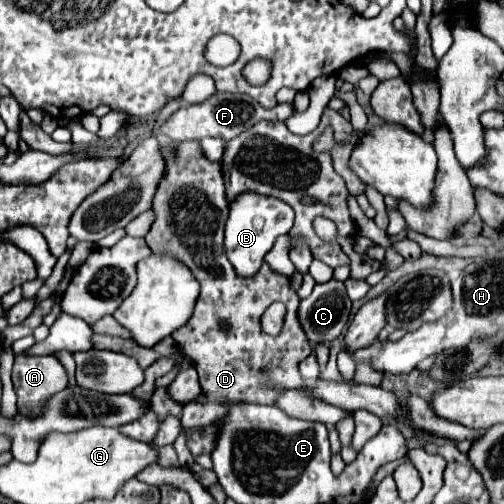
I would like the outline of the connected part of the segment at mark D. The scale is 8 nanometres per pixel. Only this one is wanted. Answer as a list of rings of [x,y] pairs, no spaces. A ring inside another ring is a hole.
[[[196,140],[190,142],[178,142],[174,148],[162,148],[162,156],[170,162],[170,172],[162,174],[162,180],[156,188],[156,196],[152,202],[154,210],[154,224],[146,236],[146,244],[154,254],[170,254],[178,262],[186,264],[194,278],[200,282],[200,296],[194,308],[192,318],[178,330],[172,332],[172,338],[178,342],[184,356],[192,360],[192,364],[198,370],[200,386],[204,390],[204,396],[198,402],[184,406],[184,428],[194,426],[206,426],[212,424],[216,418],[224,416],[228,412],[230,402],[252,402],[252,404],[274,404],[278,392],[288,388],[304,386],[304,380],[298,372],[298,362],[306,358],[312,352],[310,342],[306,340],[306,334],[302,332],[302,324],[298,320],[298,294],[290,288],[290,278],[282,274],[274,274],[266,264],[260,268],[260,272],[252,278],[240,278],[232,264],[226,258],[224,250],[224,224],[228,220],[228,200],[224,192],[224,178],[222,178],[222,166],[220,162],[212,162],[202,154],[202,148]],[[282,300],[286,304],[286,322],[282,328],[282,334],[278,338],[268,336],[262,332],[260,318],[266,312],[266,308]],[[230,324],[230,330],[224,332],[220,326]],[[260,368],[268,368],[268,378],[260,376]]]

